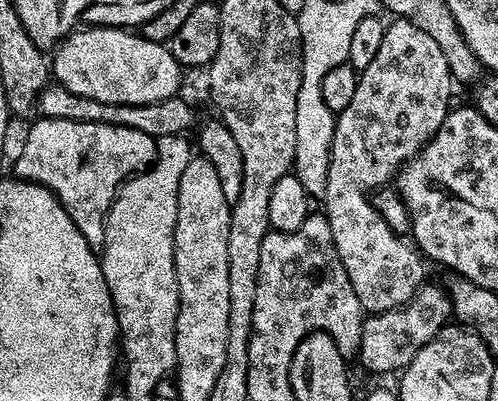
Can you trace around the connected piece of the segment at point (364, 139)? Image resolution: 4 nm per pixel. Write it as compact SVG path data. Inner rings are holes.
M396 19L394 23L387 29L385 42L381 42L381 51L373 66L360 75L357 94L349 110L338 113L325 197L325 215L333 230L333 242L337 242L337 254L341 254L349 282L353 282L353 290L357 290L357 298L361 298L361 306L367 314L406 308L428 279L424 257L404 237L398 236L385 218L381 218L371 195L388 187L402 168L426 148L453 108L453 81L449 62L445 62L445 54L441 54L441 46L437 46L437 42L433 42L433 38L413 22Z

